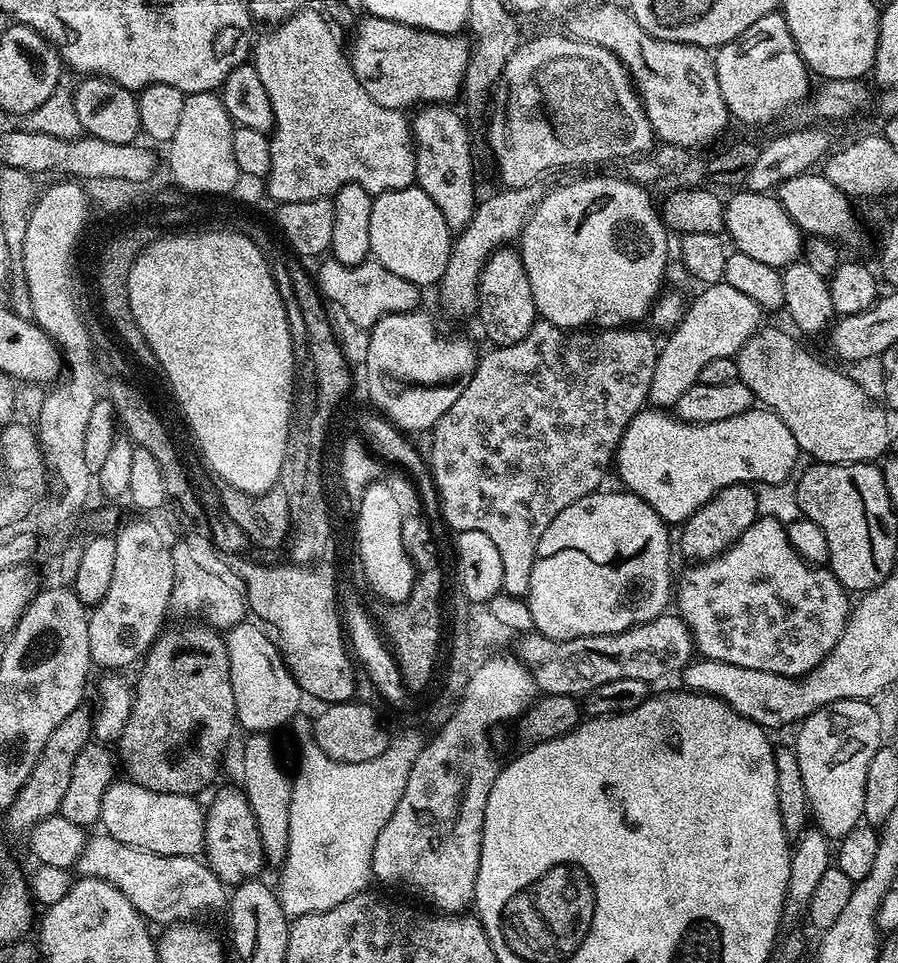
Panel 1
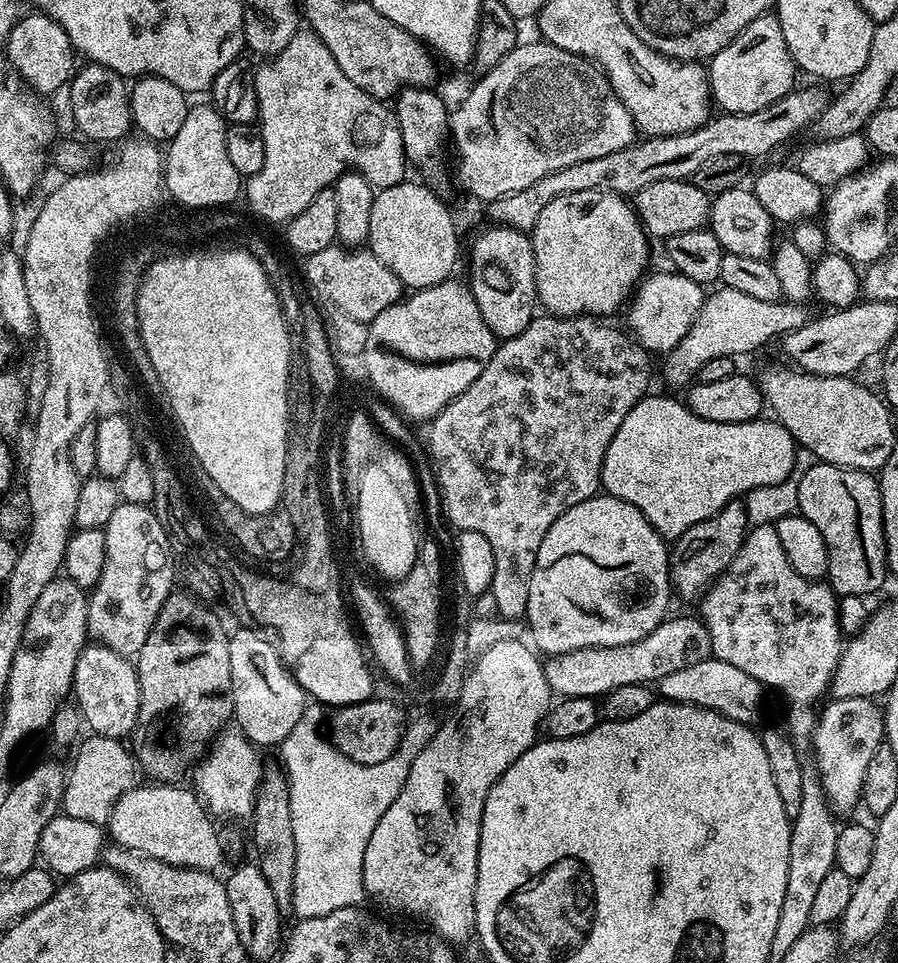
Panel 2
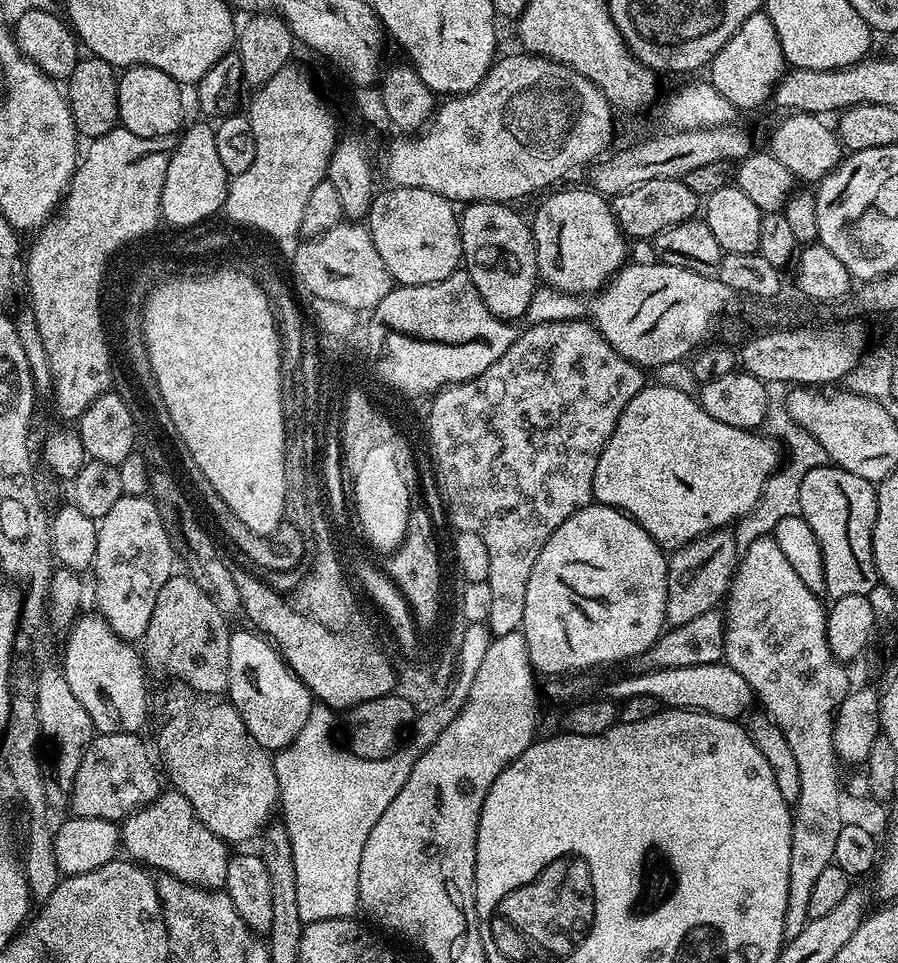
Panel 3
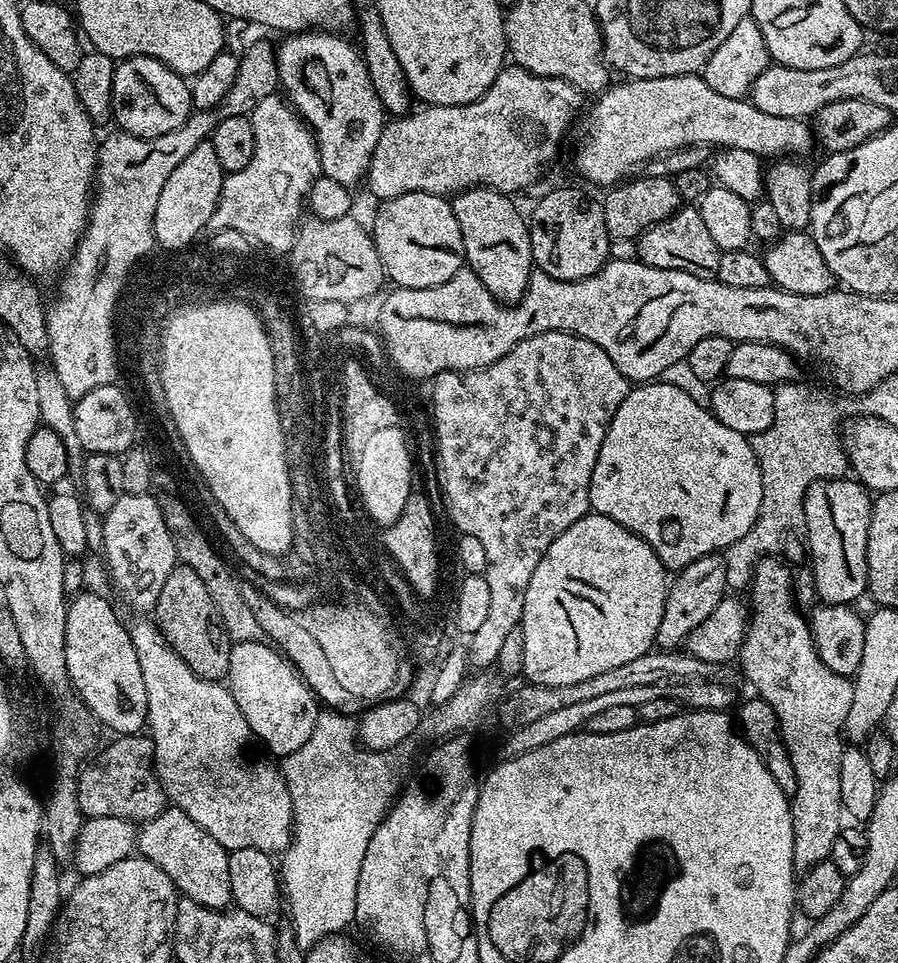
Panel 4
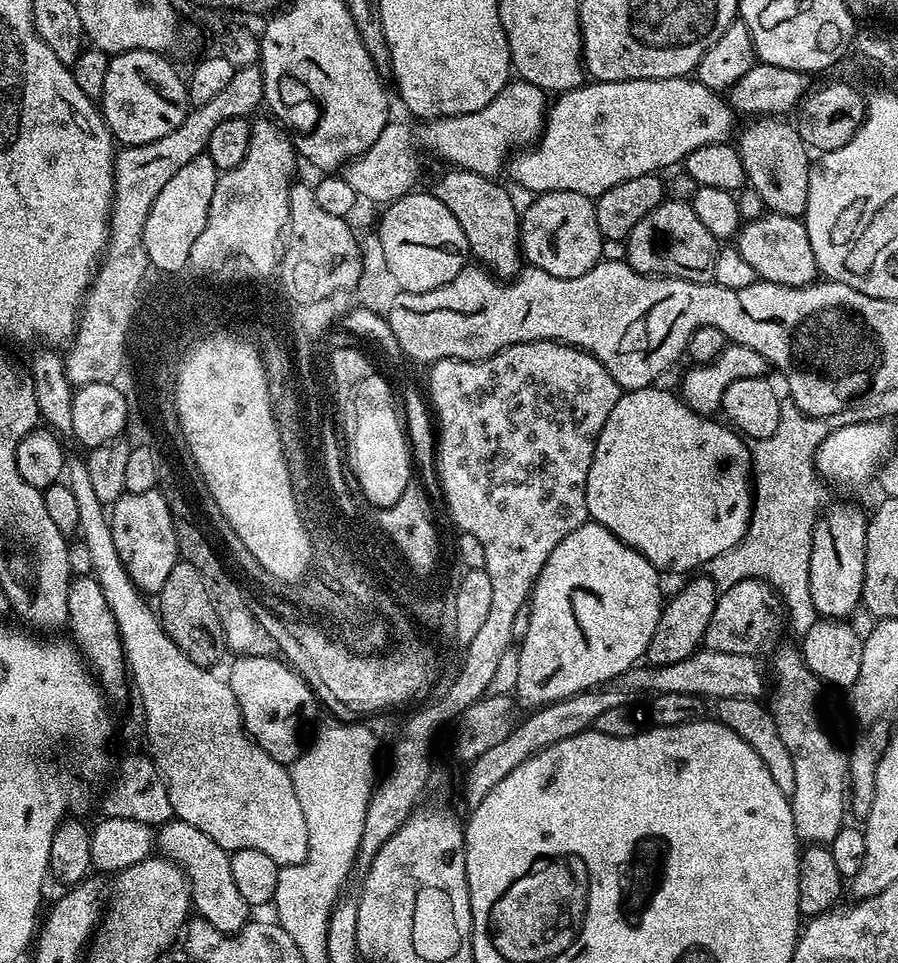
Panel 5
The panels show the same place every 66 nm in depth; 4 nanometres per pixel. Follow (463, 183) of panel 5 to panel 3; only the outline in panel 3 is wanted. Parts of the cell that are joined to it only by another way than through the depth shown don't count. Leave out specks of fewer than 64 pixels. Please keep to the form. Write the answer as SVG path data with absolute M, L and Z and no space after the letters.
M478 200L463 209L460 222L460 251L462 264L468 277L474 282L482 302L499 320L516 322L516 319L527 317L532 296L538 287L536 271L536 243L532 225L515 212L511 203L499 204L497 200Z

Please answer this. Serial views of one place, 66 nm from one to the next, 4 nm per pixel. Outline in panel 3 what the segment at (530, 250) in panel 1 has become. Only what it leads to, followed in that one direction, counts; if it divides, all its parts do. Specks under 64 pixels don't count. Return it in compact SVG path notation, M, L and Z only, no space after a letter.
M583 186L584 188L568 188L565 192L553 191L553 196L545 195L544 201L540 204L540 209L536 212L536 220L531 221L532 233L534 234L534 242L536 243L536 271L539 279L543 281L549 288L556 288L559 292L569 292L572 296L584 296L585 294L595 294L624 267L628 256L629 241L624 235L624 231L620 228L620 223L616 220L616 215L612 213L611 203L598 192L593 192L591 187Z

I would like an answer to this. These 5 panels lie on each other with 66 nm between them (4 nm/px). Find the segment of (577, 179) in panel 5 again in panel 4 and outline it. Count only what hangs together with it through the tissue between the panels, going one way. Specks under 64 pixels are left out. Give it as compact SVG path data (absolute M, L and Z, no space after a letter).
M682 74L649 80L628 78L625 81L625 84L613 83L605 87L604 91L593 99L596 101L593 102L588 117L587 112L583 117L584 133L581 134L580 145L576 148L576 168L592 184L615 186L625 178L631 177L639 164L640 167L647 165L649 160L677 152L680 148L703 148L718 144L716 146L722 150L725 148L750 150L764 158L772 158L777 154L795 154L804 158L811 150L812 144L814 148L813 129L809 125L807 128L804 120L774 118L774 114L762 114L762 110L758 110L758 106L754 106L751 99L726 98L726 94L710 90L703 75Z

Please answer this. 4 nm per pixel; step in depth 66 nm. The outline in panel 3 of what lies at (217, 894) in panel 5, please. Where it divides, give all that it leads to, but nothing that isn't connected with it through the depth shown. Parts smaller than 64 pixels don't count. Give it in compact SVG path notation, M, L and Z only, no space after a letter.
M161 791L156 799L132 813L123 821L120 838L123 851L133 861L157 873L173 876L199 888L223 889L226 882L226 866L230 859L229 845L216 837L200 821L198 814L194 814L194 806L190 806L190 802L186 802L186 798L180 792Z

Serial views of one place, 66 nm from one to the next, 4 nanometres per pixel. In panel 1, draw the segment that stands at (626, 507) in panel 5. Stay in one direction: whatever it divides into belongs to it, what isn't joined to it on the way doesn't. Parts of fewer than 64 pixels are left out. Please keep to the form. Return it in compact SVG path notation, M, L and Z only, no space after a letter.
M645 407L622 434L614 472L616 468L624 483L621 485L646 501L665 524L683 525L726 486L780 484L797 471L796 459L802 456L799 445L791 438L755 440L752 418L752 412L743 412L734 414L734 418L722 418L722 422L688 424L667 411Z

